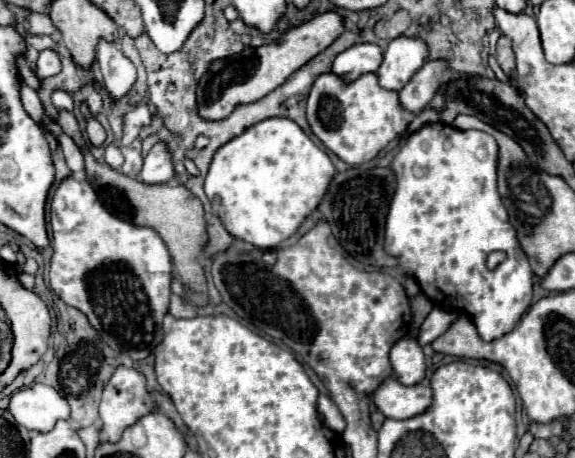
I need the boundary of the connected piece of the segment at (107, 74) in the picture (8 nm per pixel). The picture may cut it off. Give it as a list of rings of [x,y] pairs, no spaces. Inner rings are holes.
[[[99,41],[97,63],[99,63],[101,73],[103,73],[103,87],[107,89],[111,101],[119,101],[119,99],[127,97],[127,93],[131,91],[131,87],[137,79],[137,69],[123,55],[119,45]]]

